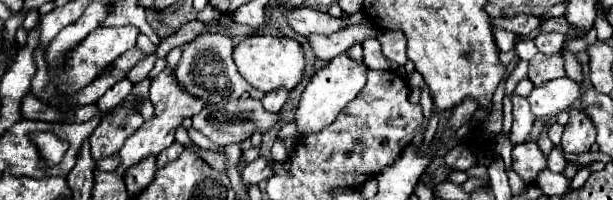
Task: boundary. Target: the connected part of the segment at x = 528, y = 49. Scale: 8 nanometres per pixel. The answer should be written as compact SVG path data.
M526 40L526 42L518 42L514 50L516 50L516 54L518 54L522 60L526 60L526 62L528 62L530 58L534 58L534 54L538 52L538 48L534 46L534 42L532 42L532 40Z

